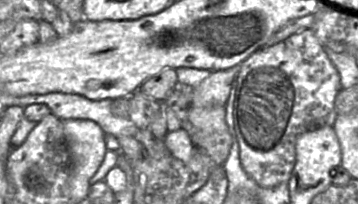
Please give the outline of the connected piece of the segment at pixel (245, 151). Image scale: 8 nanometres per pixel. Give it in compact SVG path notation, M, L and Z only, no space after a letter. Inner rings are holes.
M306 29L291 35L284 41L281 41L271 47L264 47L253 53L240 64L240 70L233 83L233 86L236 89L233 109L234 129L239 143L240 161L244 170L261 187L271 188L281 183L287 183L291 177L296 161L295 144L298 136L307 131L315 130L323 126L333 126L336 121L338 113L335 109L335 98L338 92L341 90L340 76L336 67L329 59L312 30Z

